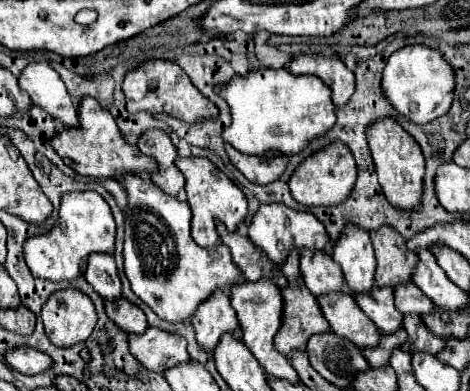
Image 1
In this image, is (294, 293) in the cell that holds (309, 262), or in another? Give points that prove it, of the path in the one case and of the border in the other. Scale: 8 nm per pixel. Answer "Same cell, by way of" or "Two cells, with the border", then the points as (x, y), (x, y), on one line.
Two cells, with the border (299, 250), (299, 266), (302, 277), (304, 278), (304, 283), (306, 284), (306, 287), (310, 290), (310, 293), (317, 298)

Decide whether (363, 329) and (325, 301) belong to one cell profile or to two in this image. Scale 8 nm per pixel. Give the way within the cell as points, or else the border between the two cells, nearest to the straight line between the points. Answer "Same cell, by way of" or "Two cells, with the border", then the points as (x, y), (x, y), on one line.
Same cell, by way of (334, 318)

